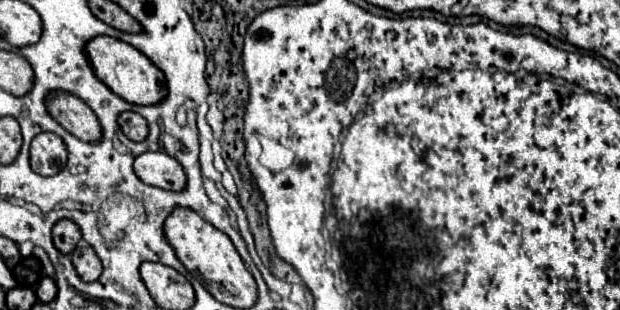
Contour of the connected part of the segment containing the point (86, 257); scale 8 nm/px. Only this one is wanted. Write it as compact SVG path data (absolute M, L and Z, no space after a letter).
M79 246L71 252L71 260L73 266L77 270L77 274L85 280L85 282L95 282L101 272L103 272L103 264L99 260L99 256L93 252L91 246Z

